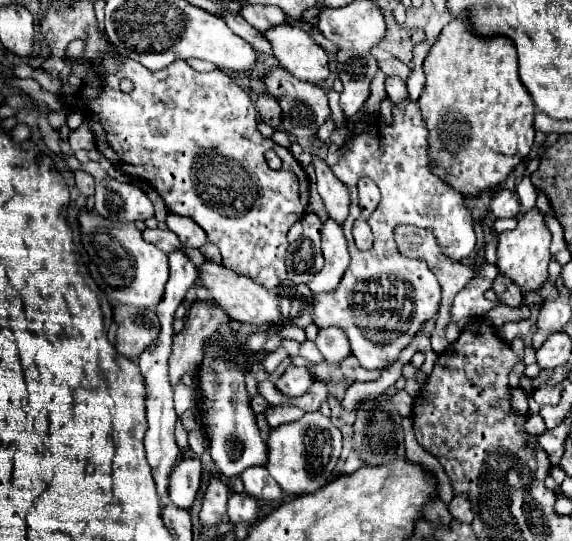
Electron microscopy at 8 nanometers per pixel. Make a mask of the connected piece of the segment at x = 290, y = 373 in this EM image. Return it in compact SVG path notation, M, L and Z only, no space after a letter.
M289 366L285 370L285 374L279 378L277 388L285 394L285 396L303 396L311 386L313 386L313 374L309 372L309 368L295 368Z

